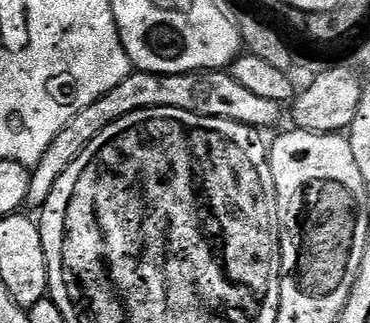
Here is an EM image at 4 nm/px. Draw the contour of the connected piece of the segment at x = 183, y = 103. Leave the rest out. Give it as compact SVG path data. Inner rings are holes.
M202 69L199 73L133 71L126 79L122 79L122 83L118 83L118 87L106 91L106 95L102 95L102 99L90 103L90 107L82 107L82 111L78 111L78 115L74 115L74 119L70 119L70 123L66 123L66 127L57 135L54 143L50 143L50 147L46 147L46 155L42 155L40 162L32 169L28 205L31 208L34 207L33 210L36 211L43 209L46 199L50 199L50 191L54 191L54 183L58 183L58 179L62 179L66 167L70 167L70 163L74 163L74 159L78 159L78 155L82 155L82 151L86 151L86 147L90 147L90 143L94 143L94 139L98 139L98 135L102 131L106 131L106 127L110 127L110 123L118 123L118 119L126 119L126 115L134 115L134 111L157 109L158 107L174 107L178 111L190 111L194 115L202 115L210 119L230 119L234 123L242 123L261 131L267 131L271 125L279 123L280 109L282 109L281 102L274 99L261 99L258 95L246 91L246 87L242 87L238 83L238 79L234 79L231 72L228 71L218 69Z

